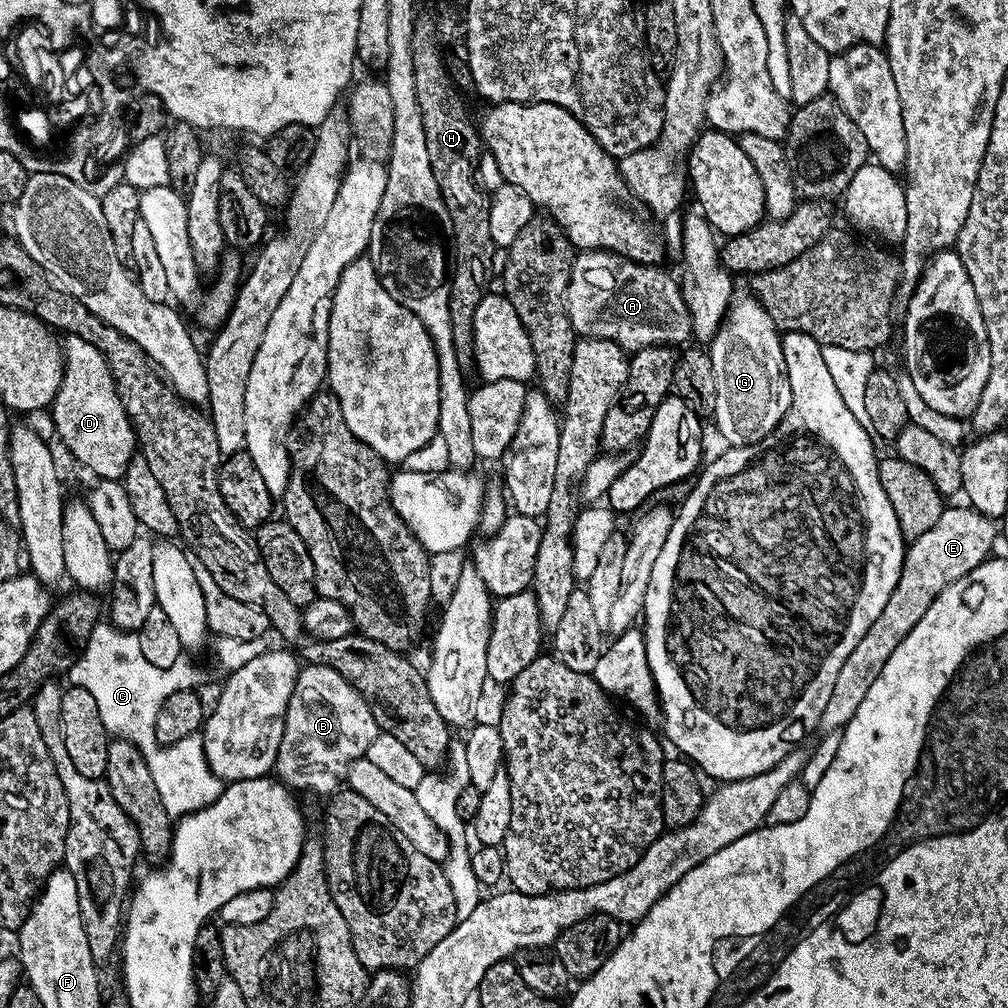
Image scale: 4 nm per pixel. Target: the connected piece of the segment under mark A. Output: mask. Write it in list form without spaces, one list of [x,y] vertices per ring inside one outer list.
[[[584,250],[575,257],[572,266],[572,273],[569,278],[568,293],[565,294],[565,306],[568,308],[569,320],[577,337],[587,338],[593,336],[599,340],[609,340],[625,350],[637,350],[652,345],[676,346],[679,340],[689,339],[692,333],[691,314],[687,310],[686,302],[683,301],[683,294],[679,283],[668,272],[663,272],[663,267],[650,264],[637,264],[635,260],[627,260],[625,256],[617,256],[615,252],[602,252],[599,250]]]

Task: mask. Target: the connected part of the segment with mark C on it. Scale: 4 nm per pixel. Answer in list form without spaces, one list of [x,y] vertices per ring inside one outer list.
[[[108,622],[94,626],[88,636],[84,651],[69,667],[66,676],[75,687],[90,690],[94,702],[98,702],[98,714],[102,714],[102,726],[113,737],[134,742],[144,751],[145,756],[154,754],[158,747],[156,742],[156,723],[158,710],[170,694],[183,688],[192,688],[196,676],[192,672],[176,672],[175,667],[159,668],[150,666],[138,646],[135,634],[125,632]]]

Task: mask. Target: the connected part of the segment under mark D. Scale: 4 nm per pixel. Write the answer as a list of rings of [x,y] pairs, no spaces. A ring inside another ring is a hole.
[[[65,335],[62,351],[64,377],[50,405],[52,424],[56,427],[61,442],[68,447],[69,454],[78,463],[85,464],[93,472],[93,477],[120,480],[128,469],[128,463],[137,455],[138,441],[136,429],[132,427],[116,392],[112,372],[108,369],[103,354],[94,350],[90,342],[82,342],[82,338]]]

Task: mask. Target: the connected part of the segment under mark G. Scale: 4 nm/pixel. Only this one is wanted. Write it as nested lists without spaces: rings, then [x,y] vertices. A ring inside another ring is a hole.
[[[745,294],[740,298],[733,299],[726,319],[716,329],[710,343],[714,380],[718,382],[714,420],[724,427],[724,436],[732,446],[767,441],[792,405],[792,387],[780,345],[781,333],[755,296]]]

